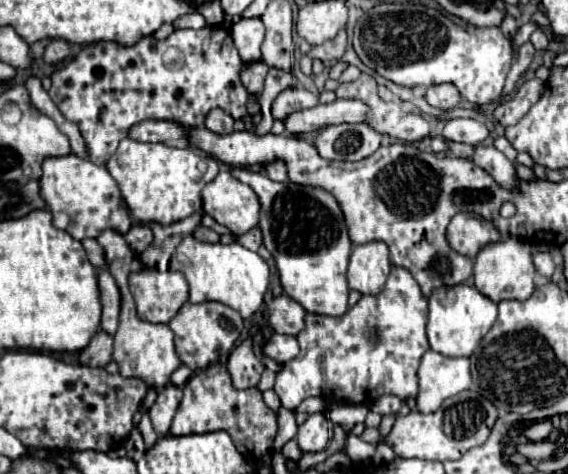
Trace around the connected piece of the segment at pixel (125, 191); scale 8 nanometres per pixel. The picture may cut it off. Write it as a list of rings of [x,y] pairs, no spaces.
[[[123,139],[107,161],[107,169],[117,181],[131,215],[137,221],[157,221],[169,225],[181,221],[201,209],[201,189],[211,183],[219,165],[215,159],[199,155],[195,149],[179,149],[161,143],[139,143]]]

